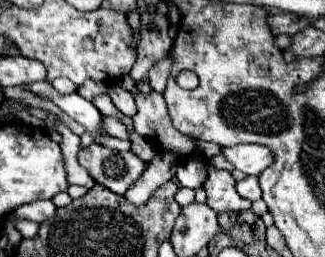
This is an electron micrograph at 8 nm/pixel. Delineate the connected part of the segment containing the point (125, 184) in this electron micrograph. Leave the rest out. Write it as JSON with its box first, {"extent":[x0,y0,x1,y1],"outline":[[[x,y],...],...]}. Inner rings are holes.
{"extent":[79,144,147,194],"outline":[[[99,144],[79,150],[79,164],[93,176],[93,180],[115,194],[127,188],[145,172],[147,164],[133,152],[117,152]]]}

